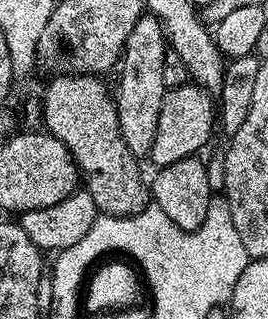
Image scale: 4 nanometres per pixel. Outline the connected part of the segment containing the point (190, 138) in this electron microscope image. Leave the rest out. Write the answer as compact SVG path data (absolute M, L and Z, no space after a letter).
M193 83L167 89L160 107L160 123L156 125L149 164L154 164L154 167L171 165L179 159L188 159L203 152L201 149L209 143L214 129L216 133L216 101L210 97L213 97L211 90Z

